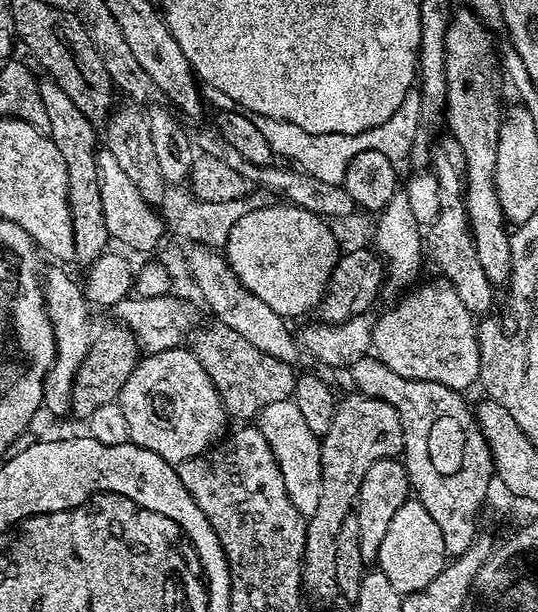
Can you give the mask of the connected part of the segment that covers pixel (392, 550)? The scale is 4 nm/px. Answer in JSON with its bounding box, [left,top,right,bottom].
[377,500,447,596]

